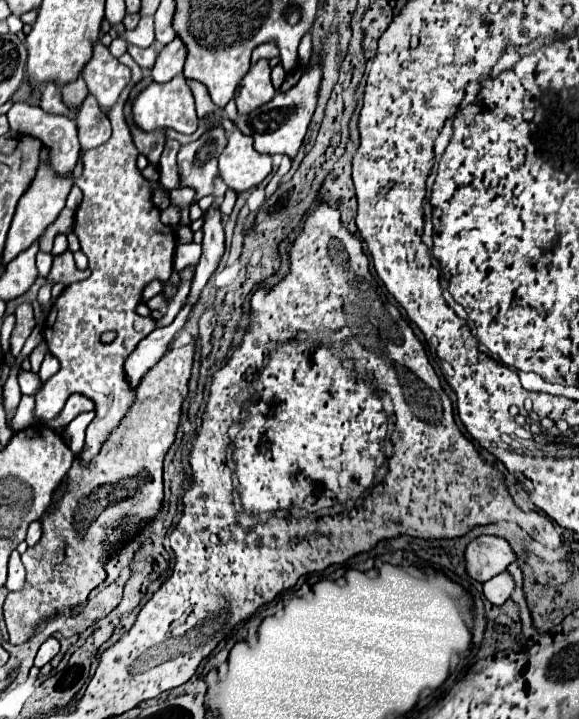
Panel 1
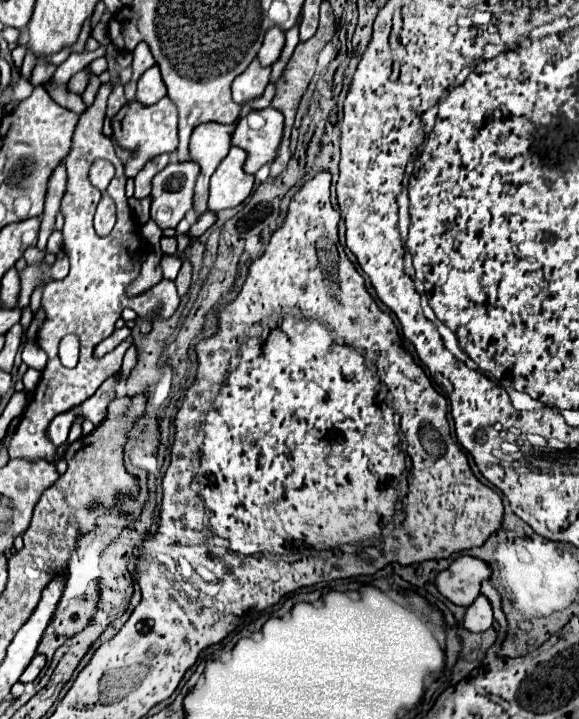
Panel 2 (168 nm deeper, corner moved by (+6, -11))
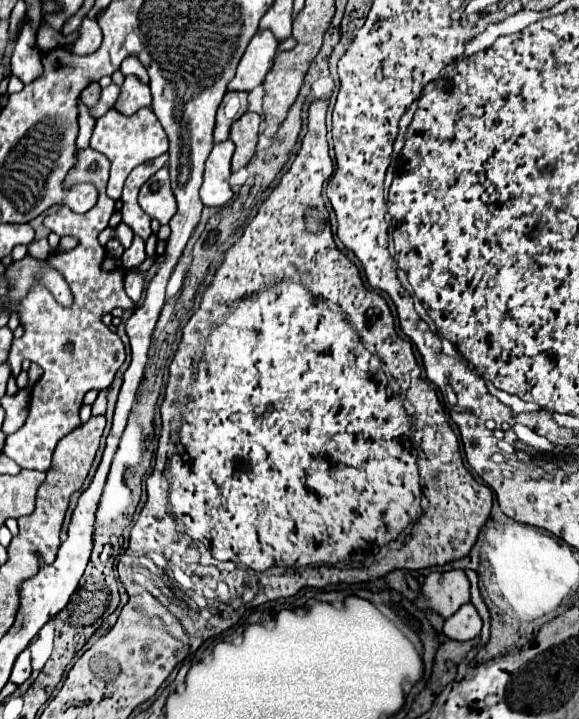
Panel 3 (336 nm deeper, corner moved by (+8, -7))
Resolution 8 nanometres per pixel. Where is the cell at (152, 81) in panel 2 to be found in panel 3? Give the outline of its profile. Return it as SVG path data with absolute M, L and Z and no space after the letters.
M126 76L124 84L122 84L122 92L120 98L116 100L116 110L120 110L122 114L134 114L144 106L152 104L152 94L148 84L144 84L140 78L136 76Z

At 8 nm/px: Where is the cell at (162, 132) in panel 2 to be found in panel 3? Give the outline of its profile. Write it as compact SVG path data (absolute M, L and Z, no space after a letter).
M150 106L140 108L132 116L124 116L122 112L116 112L116 108L110 108L102 118L98 118L90 146L96 148L98 152L106 154L108 160L112 162L110 180L108 180L108 196L114 198L114 200L118 200L126 176L138 164L142 164L146 160L152 160L152 158L168 152L168 136L164 132L160 120L156 120L156 114L152 112Z

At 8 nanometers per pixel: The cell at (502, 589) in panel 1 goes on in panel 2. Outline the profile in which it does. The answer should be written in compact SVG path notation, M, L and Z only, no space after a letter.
M480 594L474 604L468 606L466 616L464 616L464 628L468 632L484 632L492 626L492 606L490 602Z

